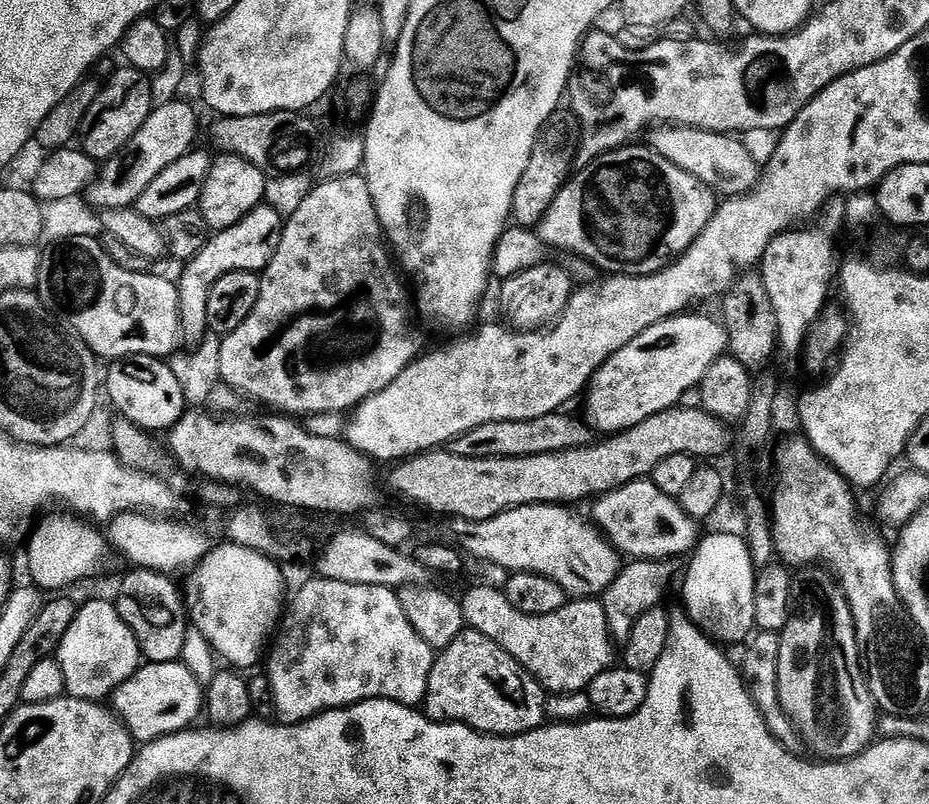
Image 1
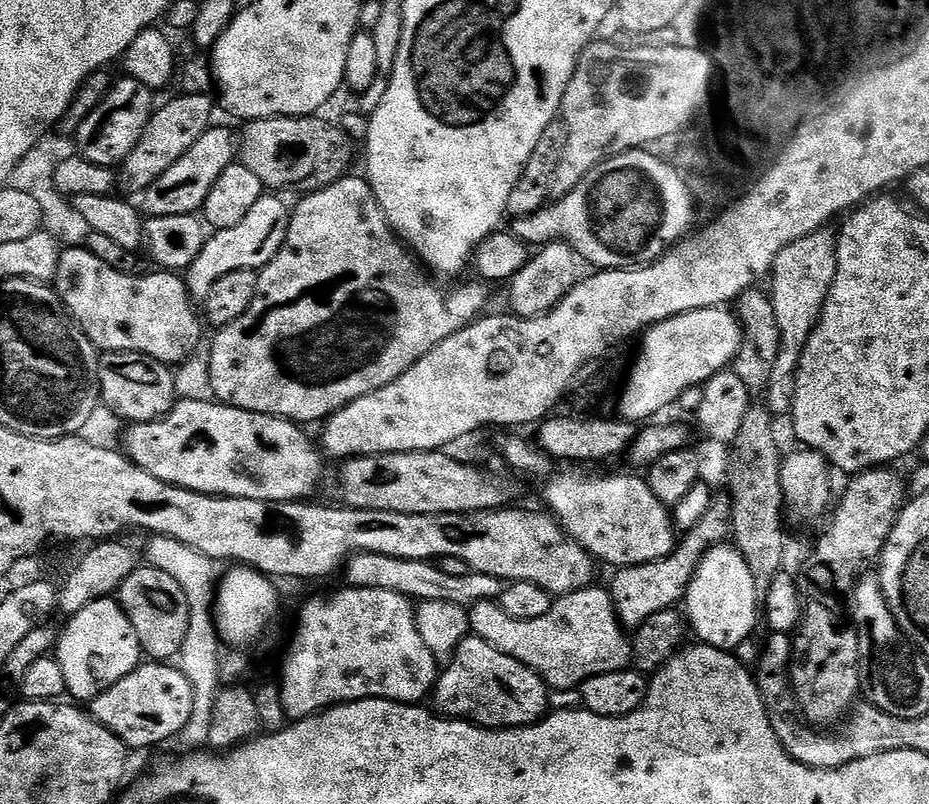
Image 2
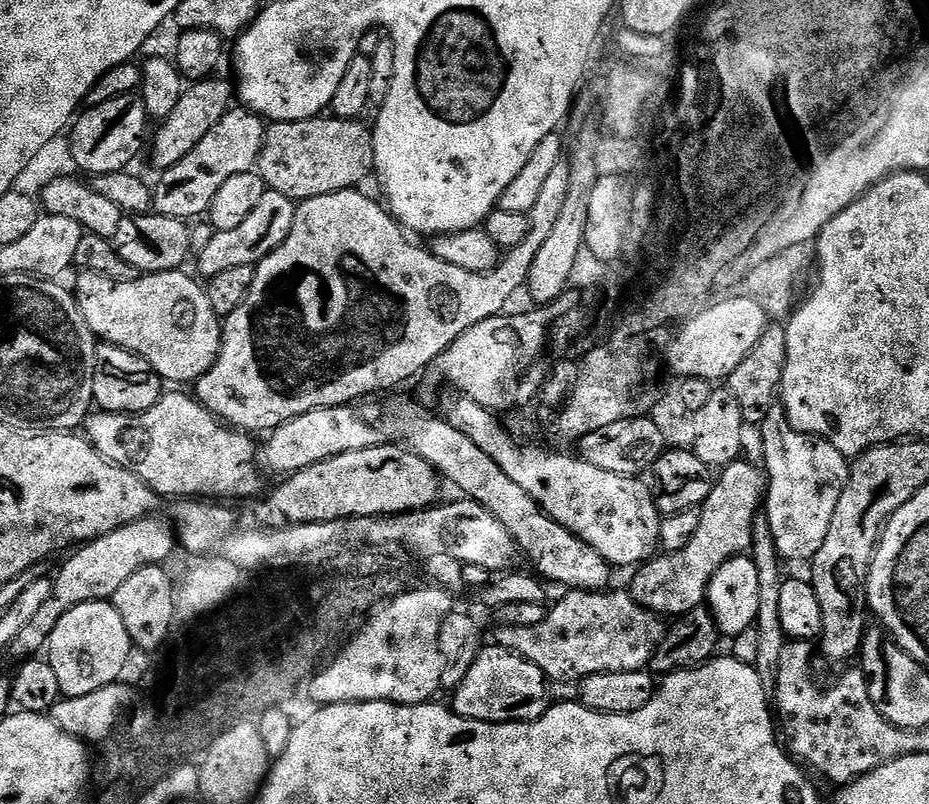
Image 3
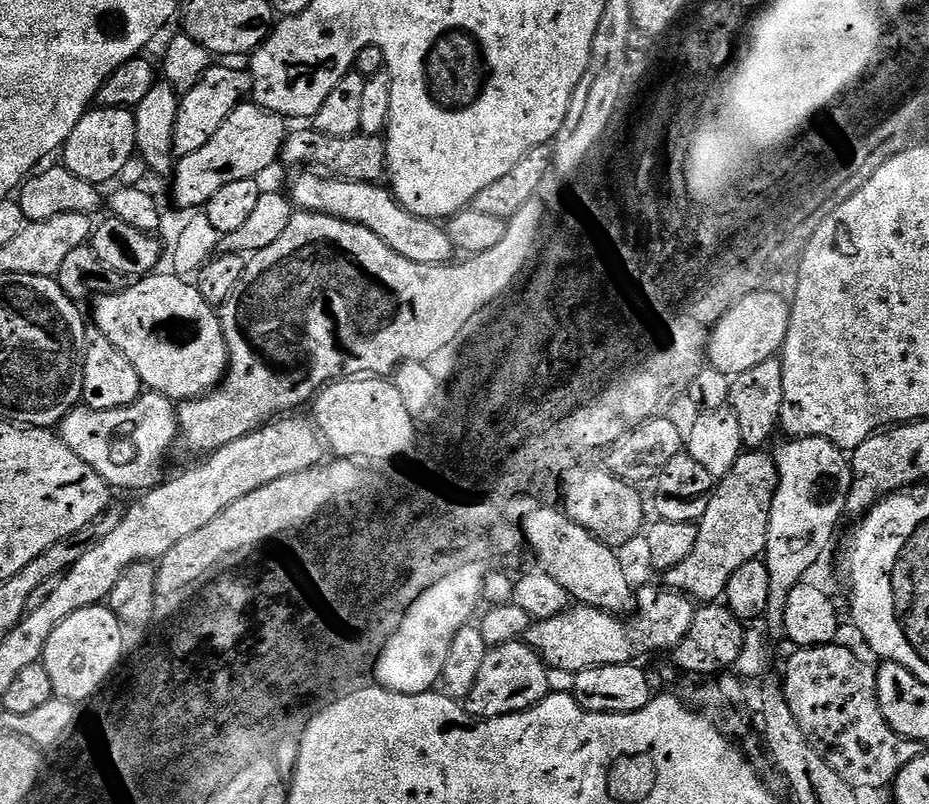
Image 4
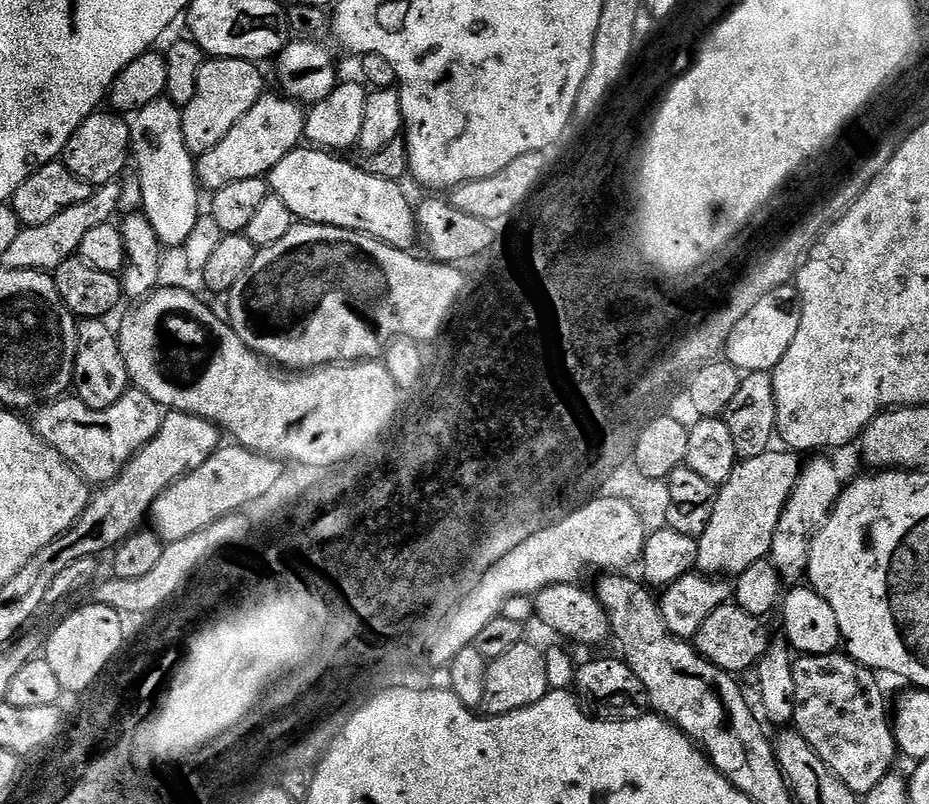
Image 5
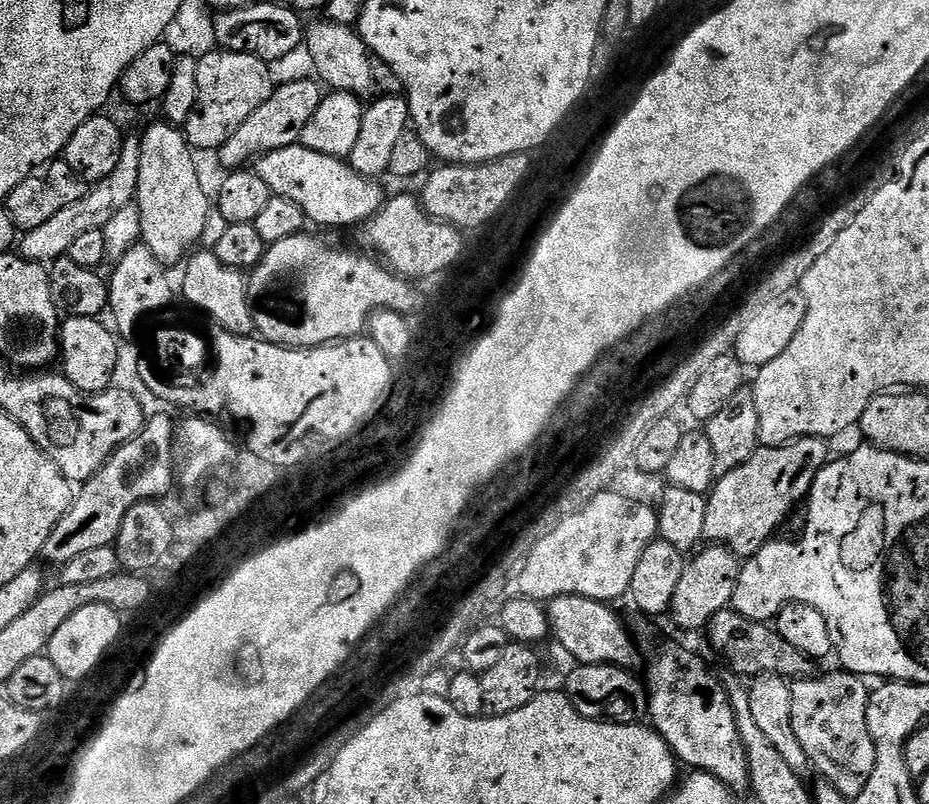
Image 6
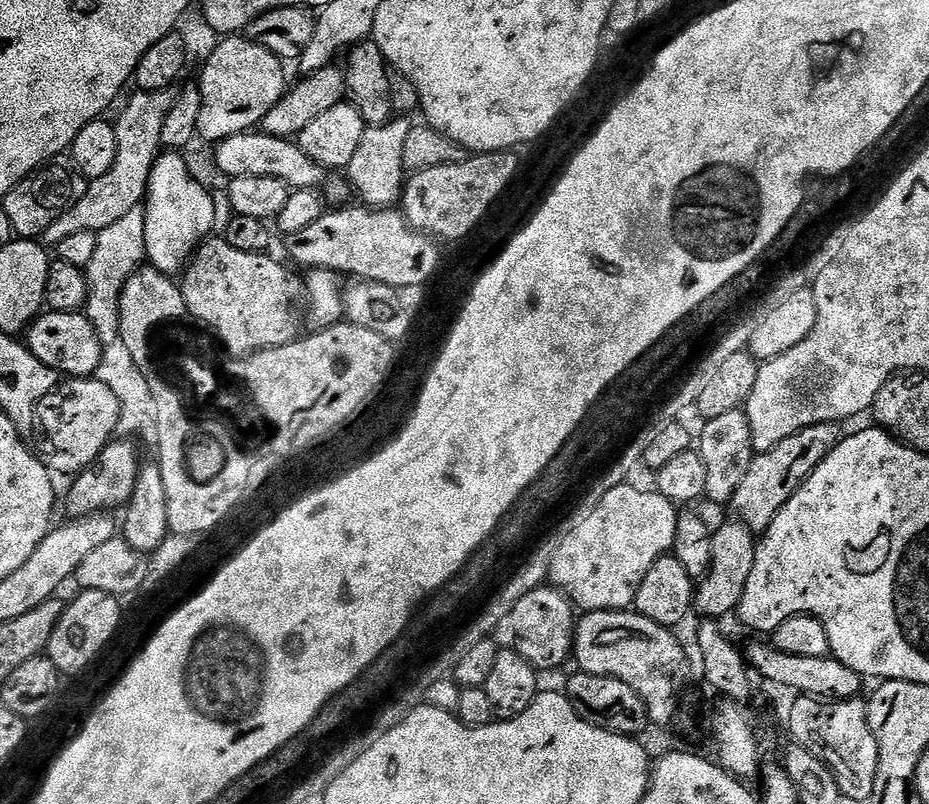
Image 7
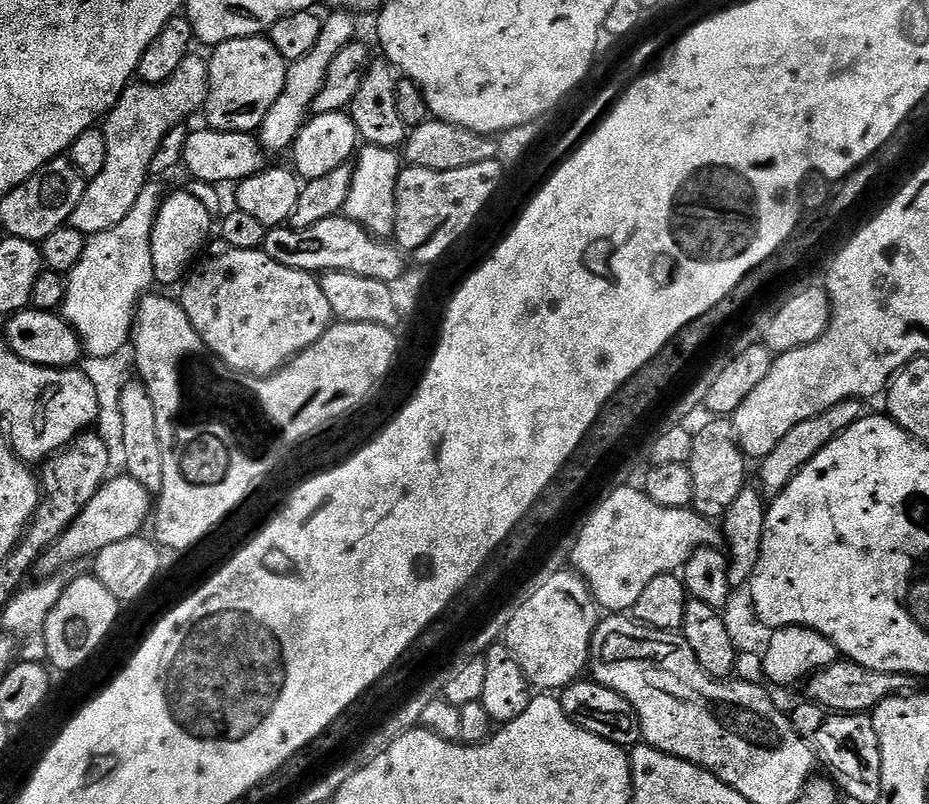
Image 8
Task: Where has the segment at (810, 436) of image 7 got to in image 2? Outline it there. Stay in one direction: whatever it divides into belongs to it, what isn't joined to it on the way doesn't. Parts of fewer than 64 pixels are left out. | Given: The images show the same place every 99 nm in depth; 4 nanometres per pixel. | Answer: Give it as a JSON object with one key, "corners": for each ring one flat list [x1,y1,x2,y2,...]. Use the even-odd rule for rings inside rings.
{"corners":[[713,495,712,509,706,514,706,518,702,518,698,526,689,528,683,533,678,546,669,556,648,564,621,567,615,573,617,576,613,578,612,584,610,583,610,591,616,607,616,616,625,629,638,629,642,626,642,622,646,622,646,618,650,618,650,614,667,608,676,608,683,601,708,549,729,539,732,530,732,505,731,495]]}

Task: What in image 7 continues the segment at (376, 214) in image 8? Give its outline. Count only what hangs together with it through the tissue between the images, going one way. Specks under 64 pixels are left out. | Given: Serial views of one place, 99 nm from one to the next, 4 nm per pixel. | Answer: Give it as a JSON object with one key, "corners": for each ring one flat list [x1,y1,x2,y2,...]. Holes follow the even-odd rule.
{"corners":[[399,118,388,120,385,124,365,127,362,142,358,142,358,150,354,153,354,158,350,158,346,169,353,190,360,195,361,205,379,210,392,208,399,201,406,179,404,166,406,138,410,138,410,130,413,127,413,121,399,120]]}

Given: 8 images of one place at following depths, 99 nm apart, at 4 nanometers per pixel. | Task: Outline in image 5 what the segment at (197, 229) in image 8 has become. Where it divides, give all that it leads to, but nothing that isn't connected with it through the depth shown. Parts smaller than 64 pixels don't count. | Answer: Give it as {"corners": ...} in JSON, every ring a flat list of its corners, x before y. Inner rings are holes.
{"corners":[[167,98,142,106,131,117,128,129,132,144,131,155,136,164,136,175,142,186,142,210,154,226,161,245,185,245,200,215,200,187,196,178,195,157,186,146,182,135,182,109]]}

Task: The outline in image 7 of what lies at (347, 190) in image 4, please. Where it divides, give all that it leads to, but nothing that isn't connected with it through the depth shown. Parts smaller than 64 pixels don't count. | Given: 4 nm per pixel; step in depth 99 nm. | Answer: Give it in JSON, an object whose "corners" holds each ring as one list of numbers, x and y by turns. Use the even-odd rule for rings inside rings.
{"corners":[[253,130,219,141,215,148,216,166,226,178,234,176,278,178,292,190,320,190,324,184,326,169,321,164,315,164,300,149,299,143,291,139,283,140,262,130]]}

